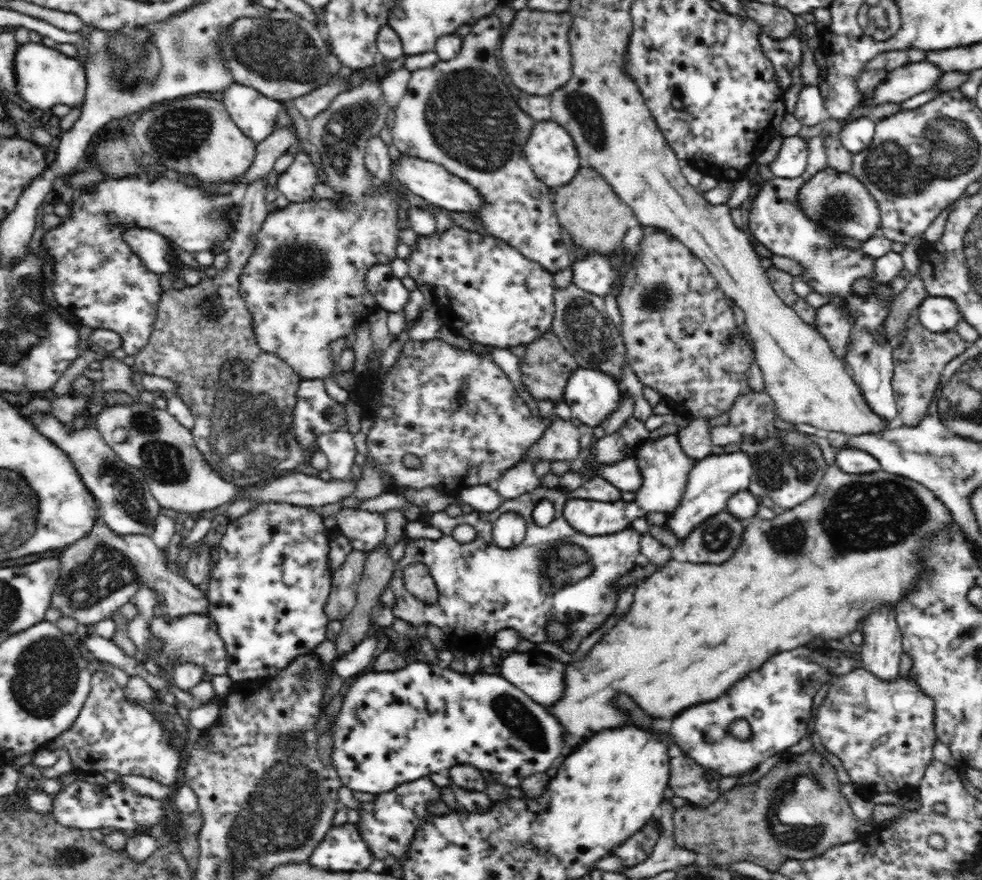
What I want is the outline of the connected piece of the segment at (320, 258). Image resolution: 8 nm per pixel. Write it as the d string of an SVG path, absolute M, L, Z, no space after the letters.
M370 77L361 80L359 86L340 92L326 110L308 120L307 139L320 165L323 181L343 197L341 201L316 199L289 203L283 209L270 212L256 234L256 246L241 275L239 292L252 315L256 342L264 352L275 354L289 364L303 379L332 377L331 343L346 338L377 306L375 297L367 288L369 269L389 264L397 257L396 248L401 242L400 224L403 222L398 218L401 194L395 189L387 192L379 188L364 163L367 142L379 136L379 131L386 125L388 109L380 82Z

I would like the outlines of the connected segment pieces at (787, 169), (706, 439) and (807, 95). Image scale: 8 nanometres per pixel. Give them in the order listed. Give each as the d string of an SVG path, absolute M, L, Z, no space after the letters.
M799 135L782 137L780 150L769 167L776 178L798 178L804 174L809 155L808 140Z
M696 416L690 417L689 425L677 432L678 442L688 458L698 461L710 456L713 447L711 428L708 419Z
M804 86L799 92L793 115L802 126L814 126L829 118L818 86Z

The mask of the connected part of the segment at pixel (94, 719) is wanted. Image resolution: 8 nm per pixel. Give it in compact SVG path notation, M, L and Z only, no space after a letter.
M96 670L91 677L91 690L70 731L54 738L45 748L52 752L68 751L73 771L93 778L99 779L103 772L112 771L119 777L153 778L169 787L179 784L176 778L182 756L174 744L172 729L166 729L146 708L129 702L123 688L103 670Z

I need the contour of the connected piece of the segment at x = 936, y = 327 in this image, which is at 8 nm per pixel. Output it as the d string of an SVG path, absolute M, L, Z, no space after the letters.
M936 296L924 299L914 313L924 328L936 333L952 331L963 319L952 299Z

